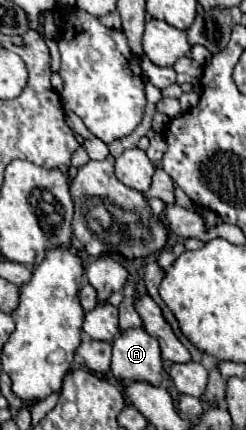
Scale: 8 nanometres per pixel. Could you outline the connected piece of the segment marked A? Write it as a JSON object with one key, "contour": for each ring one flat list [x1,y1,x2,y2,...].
{"contour":[[142,326,122,330,112,342,112,374,118,380,140,378,158,386,162,382,162,356,154,336]]}

